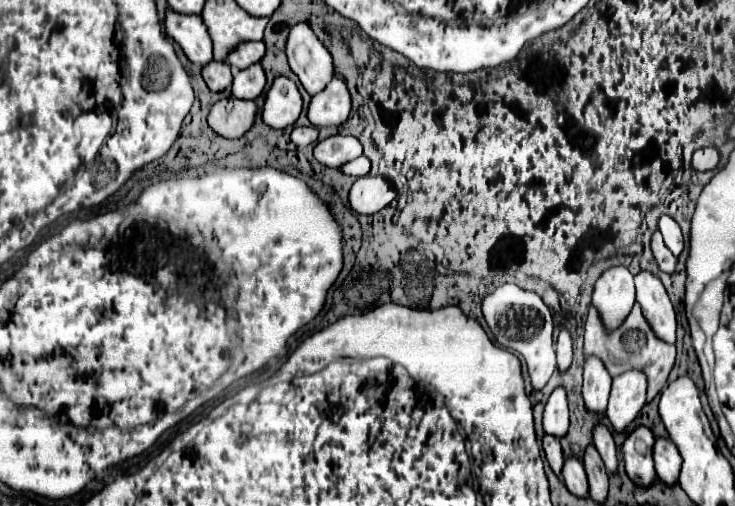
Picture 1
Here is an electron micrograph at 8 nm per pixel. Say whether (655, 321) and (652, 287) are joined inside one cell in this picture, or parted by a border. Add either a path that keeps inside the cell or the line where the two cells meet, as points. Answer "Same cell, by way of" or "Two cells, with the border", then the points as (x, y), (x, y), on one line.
Same cell, by way of (648, 298)

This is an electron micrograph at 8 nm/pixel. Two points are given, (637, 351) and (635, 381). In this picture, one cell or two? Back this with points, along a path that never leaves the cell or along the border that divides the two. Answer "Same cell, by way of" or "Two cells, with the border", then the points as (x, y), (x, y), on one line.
Two cells, with the border (613, 379), (630, 370), (643, 372), (647, 378), (646, 403)

